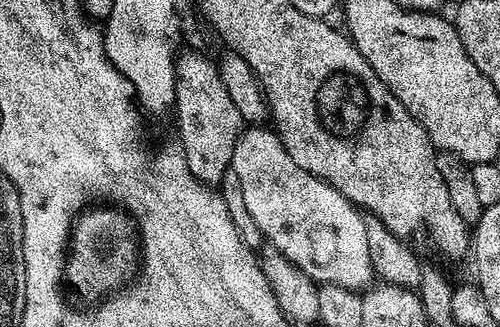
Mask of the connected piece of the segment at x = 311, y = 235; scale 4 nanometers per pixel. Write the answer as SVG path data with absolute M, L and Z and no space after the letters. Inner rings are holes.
M248 127L241 132L230 166L234 175L238 175L242 182L242 195L246 198L246 207L254 223L271 244L277 245L295 265L302 267L313 281L363 290L374 277L370 250L366 243L368 221L363 217L364 213L351 201L346 200L338 190L330 187L330 183L310 175L310 171L302 171L302 167L298 167L298 163L290 159L286 147L275 131L271 128L260 128L264 127Z

